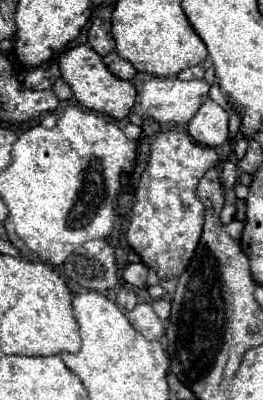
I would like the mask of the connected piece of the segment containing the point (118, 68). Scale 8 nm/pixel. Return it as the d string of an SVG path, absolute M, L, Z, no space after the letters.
M110 52L110 54L104 58L104 62L106 62L106 66L108 66L118 78L132 80L134 74L136 74L136 68L134 68L128 60L124 60L122 56L118 56L116 52Z

